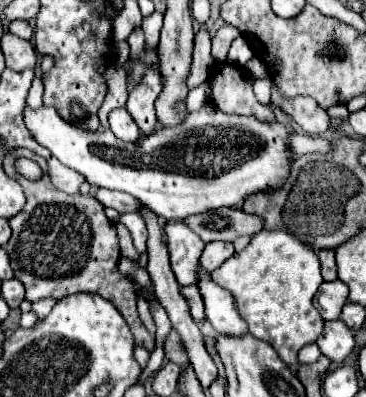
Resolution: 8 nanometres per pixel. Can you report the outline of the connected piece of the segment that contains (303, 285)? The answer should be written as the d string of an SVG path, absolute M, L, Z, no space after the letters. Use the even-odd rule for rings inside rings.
M262 230L254 234L242 252L236 252L212 272L212 280L234 296L236 310L248 324L250 334L266 340L288 366L298 362L296 356L302 346L314 344L322 334L324 320L312 302L322 284L318 256L286 232Z

